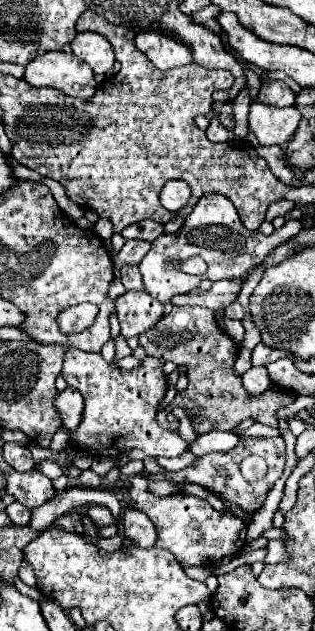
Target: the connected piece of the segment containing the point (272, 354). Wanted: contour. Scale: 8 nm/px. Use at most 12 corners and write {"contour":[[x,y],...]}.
{"contour":[[263,346],[253,348],[253,366],[291,358],[285,348]]}

